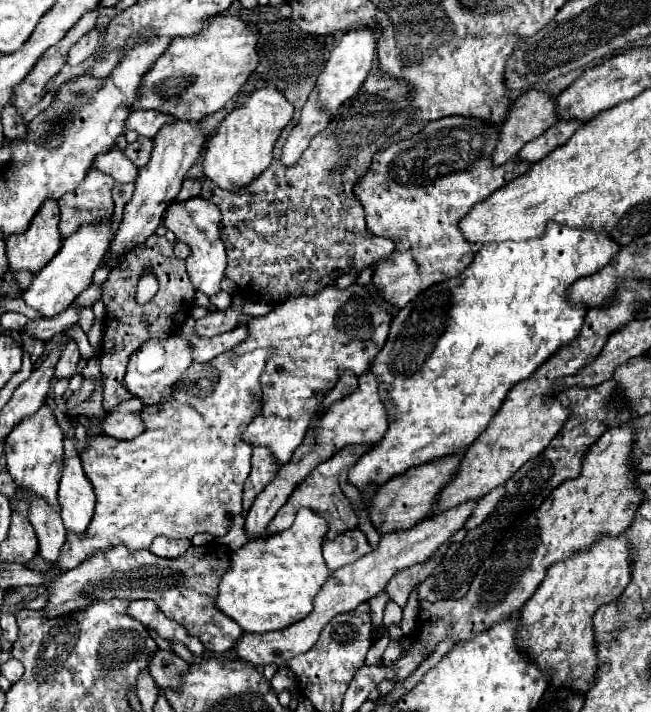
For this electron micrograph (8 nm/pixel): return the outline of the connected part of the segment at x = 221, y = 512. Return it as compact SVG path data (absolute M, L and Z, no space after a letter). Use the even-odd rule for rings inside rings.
M255 349L251 353L245 353L245 355L233 355L231 351L227 353L221 353L219 357L215 357L213 361L209 363L193 363L187 373L183 375L183 379L179 379L179 383L175 385L175 395L171 397L171 401L167 403L157 403L157 405L147 405L143 409L143 425L147 427L147 431L143 431L143 435L131 439L131 441L119 441L119 439L111 439L107 435L97 435L97 437L91 437L87 439L87 443L83 443L79 455L81 455L81 461L83 461L83 469L85 469L85 475L87 479L91 481L93 485L93 491L97 495L97 507L95 507L95 515L87 527L87 531L83 535L75 535L73 531L67 531L67 539L61 547L61 553L59 553L59 563L47 563L45 559L41 559L39 555L35 555L35 559L31 561L31 565L27 565L27 569L33 569L33 571L39 571L39 573L45 573L49 569L59 569L59 571L67 571L67 569L73 569L77 567L85 555L93 555L97 551L105 551L109 547L115 547L119 543L123 543L129 551L139 551L139 549L149 549L153 543L155 537L159 535L165 535L165 537L173 539L191 539L193 535L197 533L209 533L209 535L225 535L229 529L231 529L231 521L235 515L239 515L243 511L241 507L241 495L243 495L243 483L245 479L249 477L249 471L251 471L251 445L247 445L241 435L247 427L247 423L259 413L259 407L261 403L257 401L259 399L259 377L261 377L261 371L265 367L265 359L271 355L271 349ZM251 389L255 389L257 397L251 397Z

